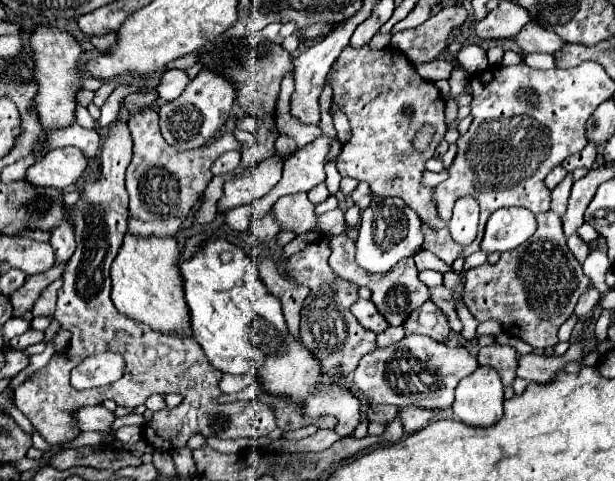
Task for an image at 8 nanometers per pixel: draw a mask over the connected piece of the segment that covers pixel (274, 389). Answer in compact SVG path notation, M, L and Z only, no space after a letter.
M210 236L198 246L198 250L188 260L182 260L178 268L184 282L186 302L192 318L192 338L204 348L204 354L208 356L208 360L214 364L216 370L228 374L246 374L256 370L258 372L256 380L264 386L264 390L272 394L290 394L296 402L304 406L304 412L310 418L332 414L338 418L336 432L342 438L352 434L352 430L360 422L360 404L356 402L356 396L352 396L342 386L342 376L324 378L320 374L320 366L314 360L314 356L288 334L280 300L268 294L266 286L258 276L256 264L248 258L248 254L242 248L234 246L224 238Z

